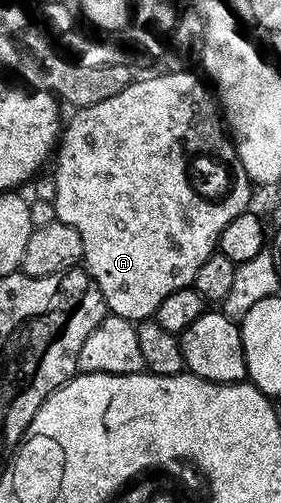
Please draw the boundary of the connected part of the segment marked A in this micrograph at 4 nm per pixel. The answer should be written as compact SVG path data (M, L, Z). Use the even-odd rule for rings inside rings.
M170 71L167 75L150 75L147 79L135 78L127 87L120 89L116 97L108 97L108 101L100 101L96 105L77 108L73 112L70 124L67 127L65 124L61 132L60 142L56 148L58 164L52 168L56 181L56 197L53 204L57 222L72 225L72 229L80 233L80 241L84 241L82 257L85 270L89 271L96 281L106 302L107 312L111 315L119 315L131 321L149 320L156 313L160 301L168 297L168 293L176 293L176 289L184 289L193 284L196 269L200 269L200 265L204 265L204 261L208 261L208 257L215 254L224 225L228 225L232 217L251 206L252 184L248 173L244 173L244 161L240 161L236 153L233 138L228 137L219 104L211 88L203 83L190 71Z

